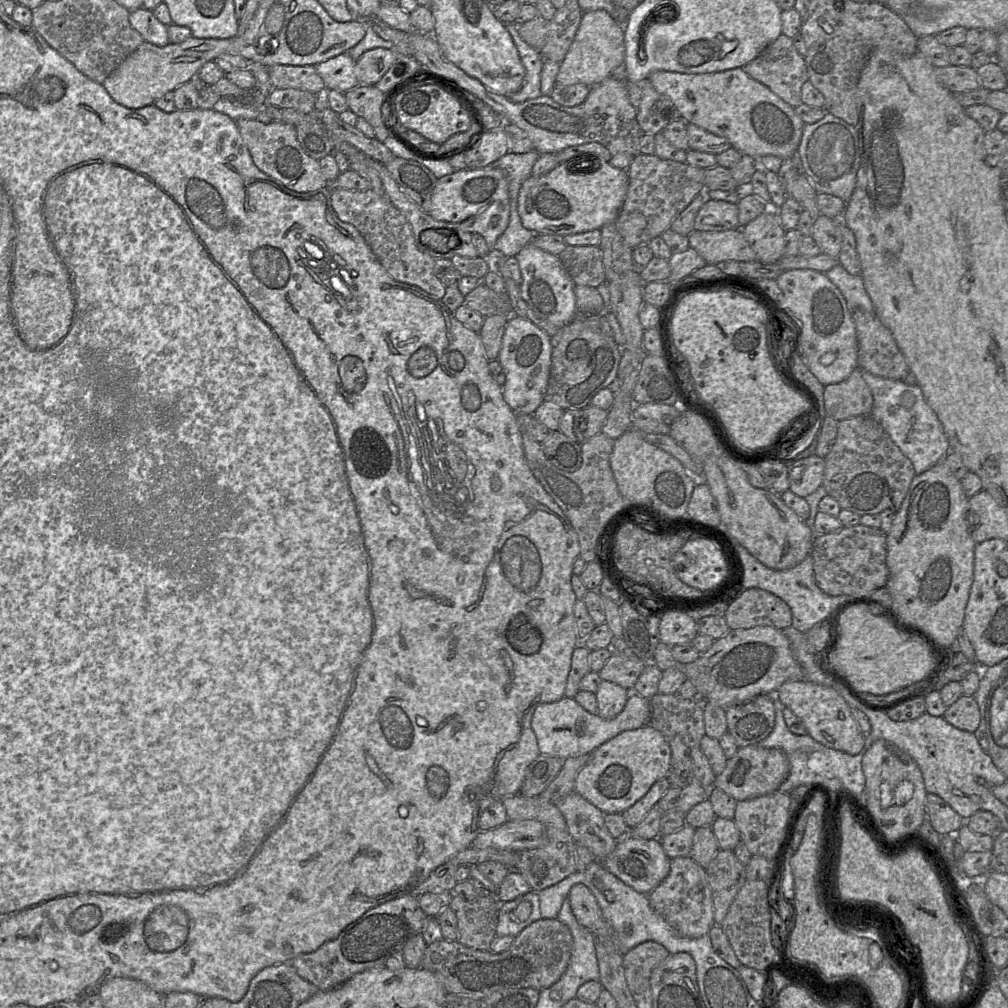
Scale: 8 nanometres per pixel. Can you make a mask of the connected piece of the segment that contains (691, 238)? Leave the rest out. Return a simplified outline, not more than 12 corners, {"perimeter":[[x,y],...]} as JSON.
{"perimeter":[[740,228],[695,230],[688,243],[707,264],[757,260]]}

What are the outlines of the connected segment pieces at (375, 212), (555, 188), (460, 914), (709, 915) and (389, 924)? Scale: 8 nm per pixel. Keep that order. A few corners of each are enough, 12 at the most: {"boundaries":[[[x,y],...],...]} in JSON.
{"boundaries":[[[336,188],[332,208],[394,280],[435,299],[435,259],[386,195]],[[559,163],[522,183],[524,228],[567,236],[617,220],[628,171]],[[454,895],[456,941],[490,950],[502,903],[496,897],[466,901]],[[671,859],[650,905],[681,936],[715,924],[706,870]],[[405,894],[289,963],[319,991],[385,966],[427,918]]]}

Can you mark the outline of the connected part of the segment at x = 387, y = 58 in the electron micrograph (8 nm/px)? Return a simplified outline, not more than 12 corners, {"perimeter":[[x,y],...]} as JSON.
{"perimeter":[[374,48],[355,64],[359,85],[374,86],[397,59]]}

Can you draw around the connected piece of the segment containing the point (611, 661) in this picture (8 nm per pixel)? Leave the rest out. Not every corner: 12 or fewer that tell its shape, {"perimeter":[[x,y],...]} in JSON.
{"perimeter":[[613,653],[598,672],[602,680],[632,691],[647,663]]}

